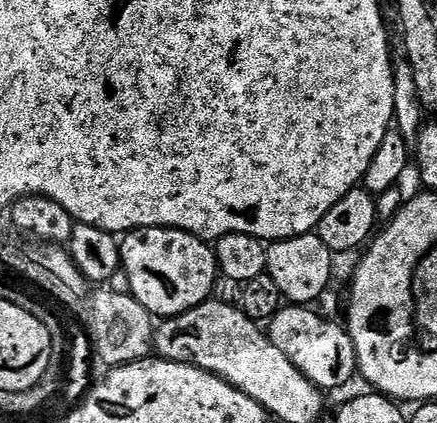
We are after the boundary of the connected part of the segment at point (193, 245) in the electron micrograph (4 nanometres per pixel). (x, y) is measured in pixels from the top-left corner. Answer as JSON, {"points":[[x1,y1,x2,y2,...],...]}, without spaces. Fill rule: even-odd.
{"points":[[136,228,121,237,121,271,125,274,130,295,155,318,179,316,196,306,206,303,215,295,214,283,220,280,218,258,205,239,179,228]]}

